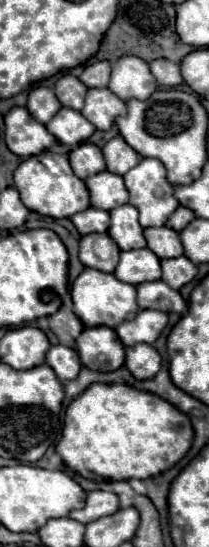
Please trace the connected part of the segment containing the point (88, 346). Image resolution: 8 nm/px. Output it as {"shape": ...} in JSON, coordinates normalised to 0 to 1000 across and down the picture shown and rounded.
{"shape":[[[416,598],[368,616],[368,645],[388,664],[445,678],[550,678],[598,660],[598,634],[541,601]]]}

